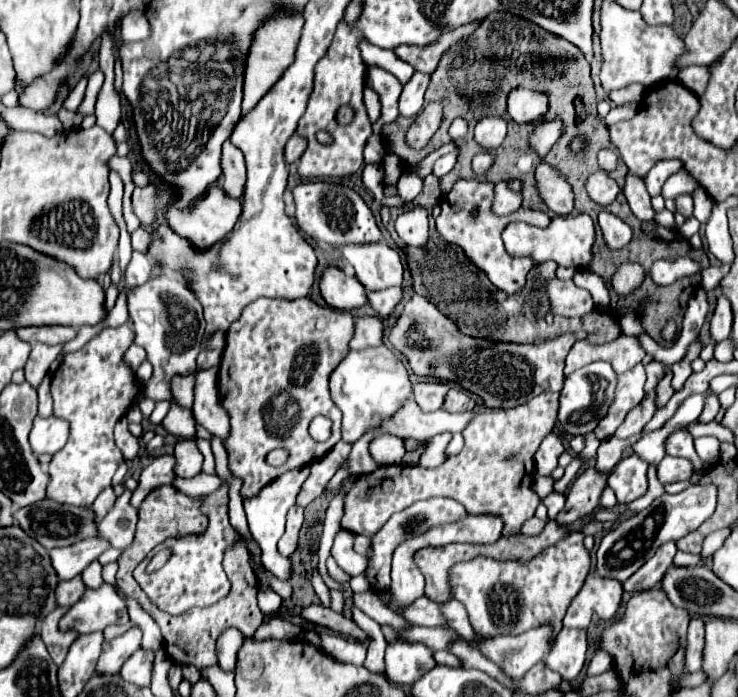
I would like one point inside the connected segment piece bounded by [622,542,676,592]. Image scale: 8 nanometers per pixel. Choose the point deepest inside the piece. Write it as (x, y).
(647, 576)

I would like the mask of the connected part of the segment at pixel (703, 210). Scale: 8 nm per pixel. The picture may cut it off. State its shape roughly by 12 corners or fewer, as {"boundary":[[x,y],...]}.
{"boundary":[[700,186],[694,196],[694,218],[706,224],[712,198]]}

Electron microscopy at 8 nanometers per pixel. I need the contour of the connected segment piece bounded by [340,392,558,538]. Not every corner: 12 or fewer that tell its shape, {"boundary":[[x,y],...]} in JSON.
{"boundary":[[558,394],[486,410],[442,466],[380,466],[352,482],[342,528],[372,538],[418,500],[534,516],[534,454]]}

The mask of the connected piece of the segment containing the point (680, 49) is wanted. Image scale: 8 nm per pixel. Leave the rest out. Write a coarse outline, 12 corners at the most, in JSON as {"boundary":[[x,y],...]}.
{"boundary":[[602,4],[602,88],[676,80],[672,26]]}

